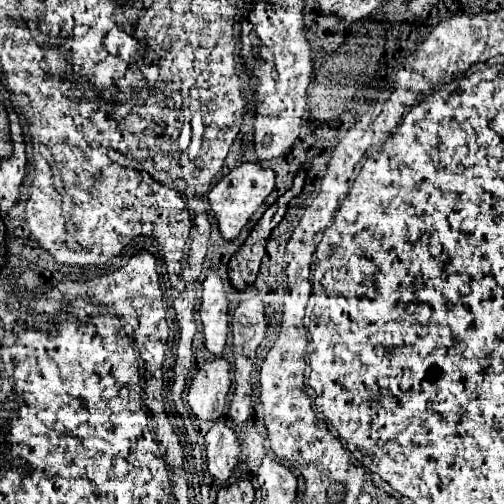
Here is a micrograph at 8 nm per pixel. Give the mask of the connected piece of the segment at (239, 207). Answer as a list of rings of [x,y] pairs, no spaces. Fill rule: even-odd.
[[[241,164],[229,174],[223,176],[223,180],[209,192],[209,204],[217,218],[217,226],[221,236],[231,242],[239,236],[241,228],[251,220],[255,210],[265,202],[265,198],[271,194],[275,186],[275,172],[269,168],[263,168],[261,164]]]

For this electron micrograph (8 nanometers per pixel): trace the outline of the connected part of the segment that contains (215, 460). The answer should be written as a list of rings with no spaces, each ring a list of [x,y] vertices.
[[[217,420],[213,428],[207,432],[205,462],[207,462],[209,474],[217,482],[225,484],[231,478],[239,462],[239,442],[227,420]]]

